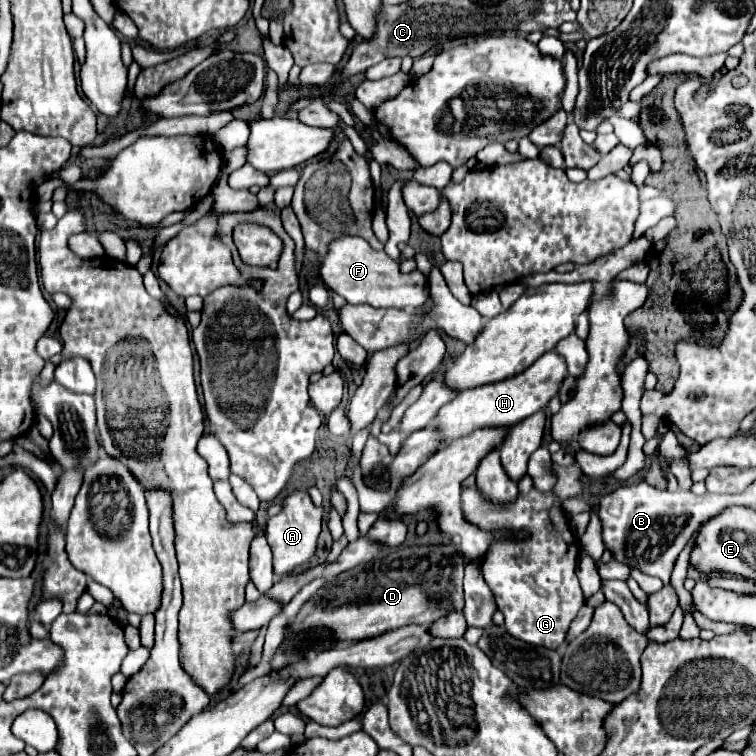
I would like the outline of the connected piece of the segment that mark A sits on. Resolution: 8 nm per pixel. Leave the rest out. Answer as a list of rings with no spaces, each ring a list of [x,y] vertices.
[[[304,492],[288,496],[284,500],[282,512],[278,516],[270,518],[268,528],[266,528],[266,540],[274,554],[274,574],[286,576],[286,574],[294,572],[298,566],[308,564],[308,560],[316,552],[320,532],[322,532],[322,510],[314,506],[310,496]]]

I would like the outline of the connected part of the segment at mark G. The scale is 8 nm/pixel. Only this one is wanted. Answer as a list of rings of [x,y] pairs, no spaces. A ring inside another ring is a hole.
[[[578,464],[574,466],[554,466],[556,476],[558,476],[558,484],[552,492],[538,492],[536,488],[532,488],[528,494],[518,494],[516,502],[512,504],[488,504],[480,492],[474,492],[474,486],[462,492],[462,510],[466,520],[472,520],[472,524],[480,524],[480,528],[490,530],[490,528],[512,528],[512,530],[528,530],[532,536],[528,542],[512,542],[512,540],[502,540],[492,544],[492,552],[488,552],[488,556],[484,556],[482,560],[482,572],[486,578],[486,584],[492,588],[498,608],[504,614],[506,620],[506,630],[510,636],[532,644],[532,646],[544,646],[550,650],[558,650],[568,634],[570,622],[576,618],[578,610],[584,606],[584,594],[576,576],[576,564],[578,564],[578,554],[580,554],[580,546],[578,546],[578,538],[572,536],[572,530],[568,526],[568,516],[562,510],[562,502],[566,498],[578,498],[584,484],[580,482],[582,478],[582,470]]]

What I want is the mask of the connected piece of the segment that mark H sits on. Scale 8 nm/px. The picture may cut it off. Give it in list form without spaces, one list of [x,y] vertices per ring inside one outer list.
[[[554,350],[546,352],[530,368],[526,368],[524,372],[512,378],[460,392],[460,396],[456,396],[452,404],[446,404],[438,412],[436,424],[440,426],[446,440],[454,440],[456,436],[466,436],[468,432],[474,432],[476,428],[486,428],[488,424],[512,424],[514,426],[520,420],[544,410],[550,404],[550,400],[560,392],[560,386],[566,374],[568,374],[566,360]]]

